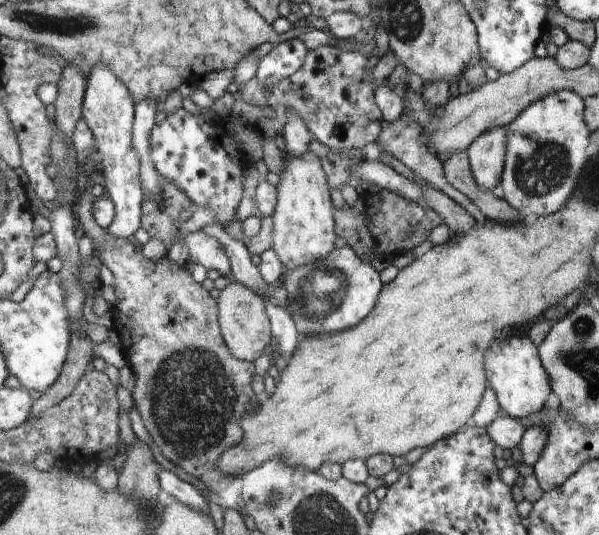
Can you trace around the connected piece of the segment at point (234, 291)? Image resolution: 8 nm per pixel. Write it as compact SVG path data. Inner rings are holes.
M231 281L221 290L217 303L220 304L221 331L229 351L239 359L254 362L271 341L272 327L269 327L264 300L244 284Z

